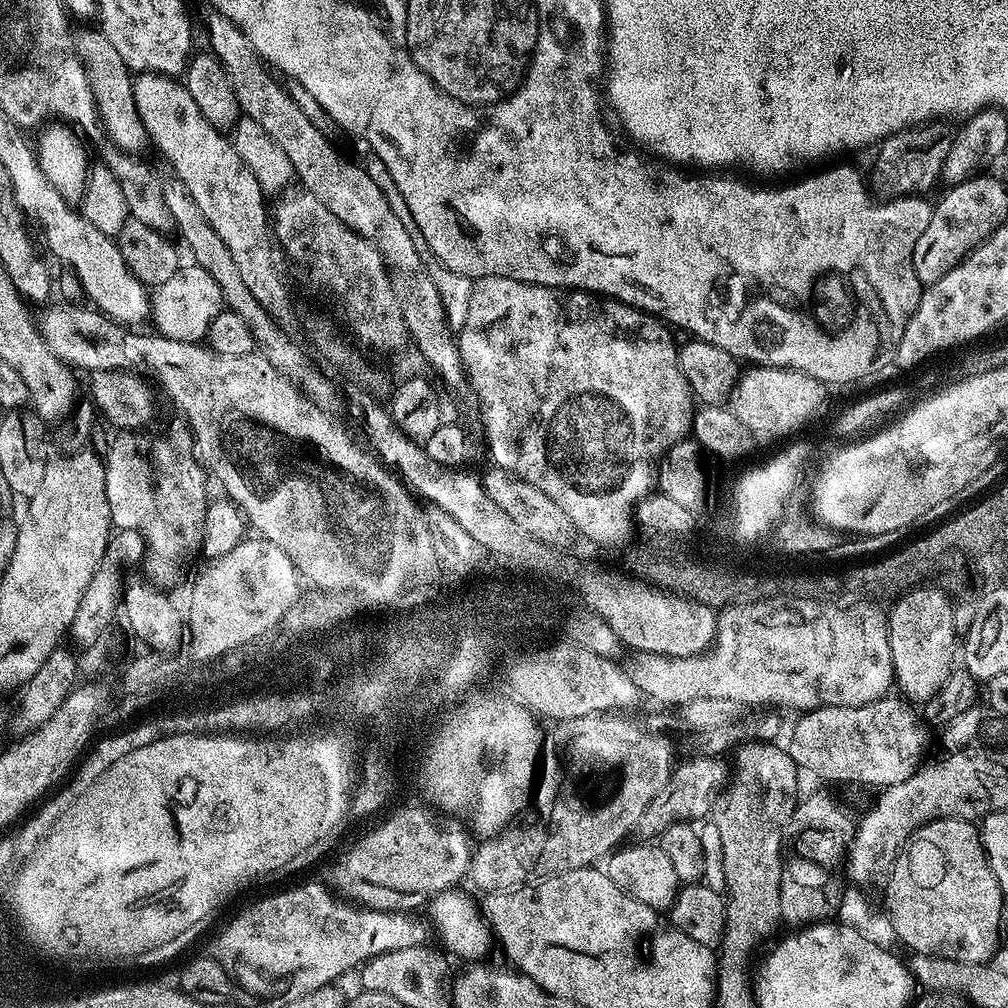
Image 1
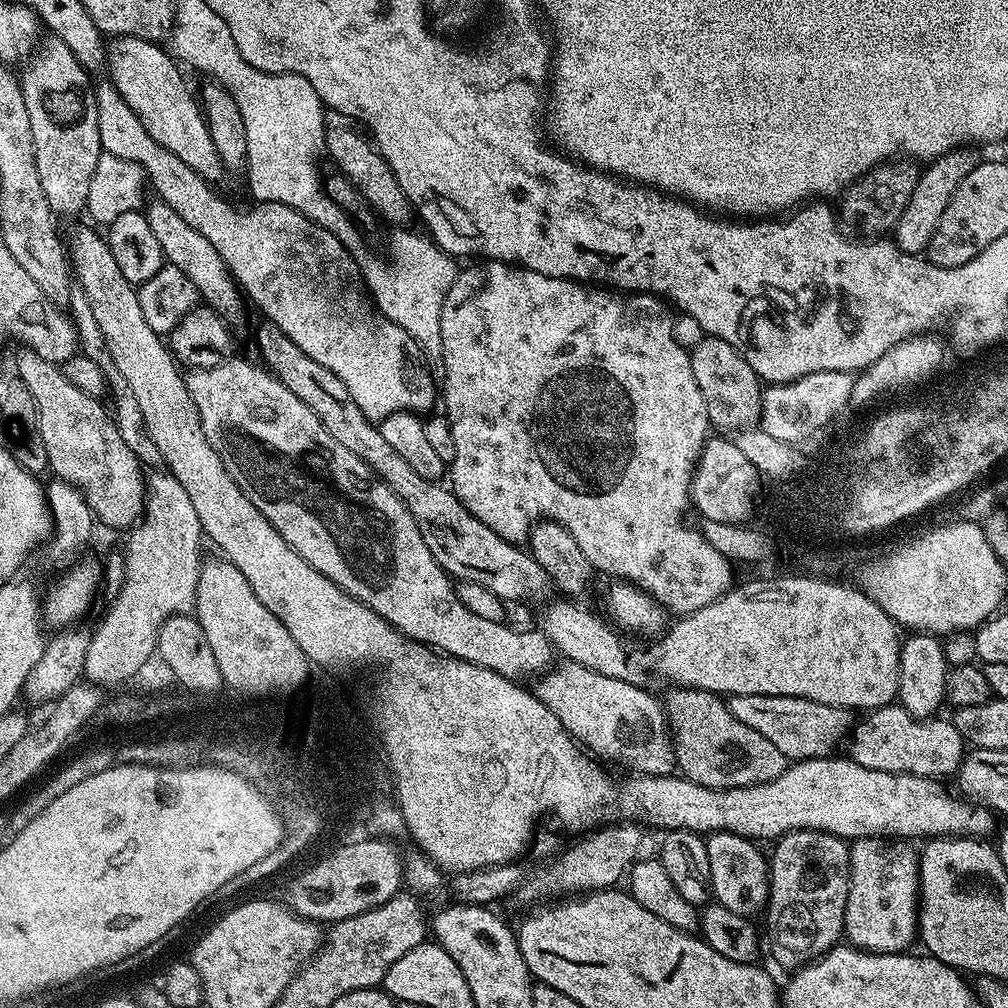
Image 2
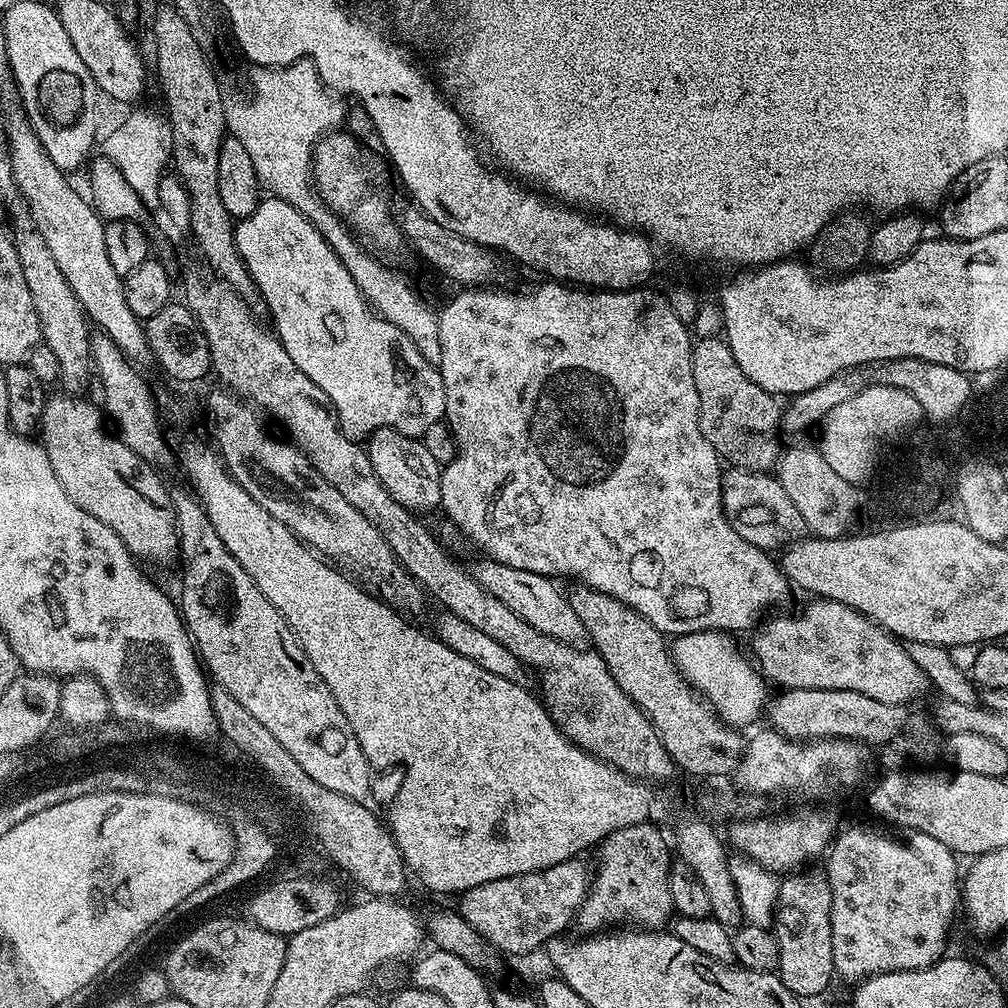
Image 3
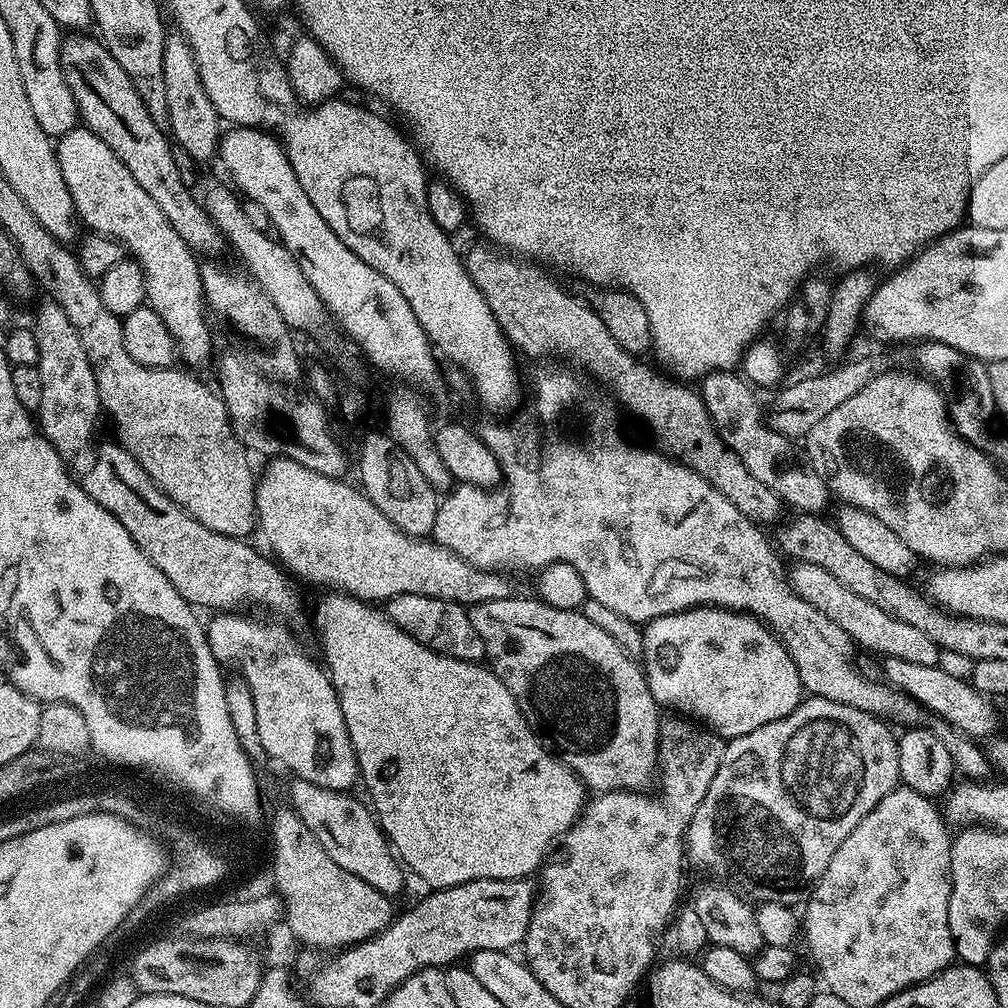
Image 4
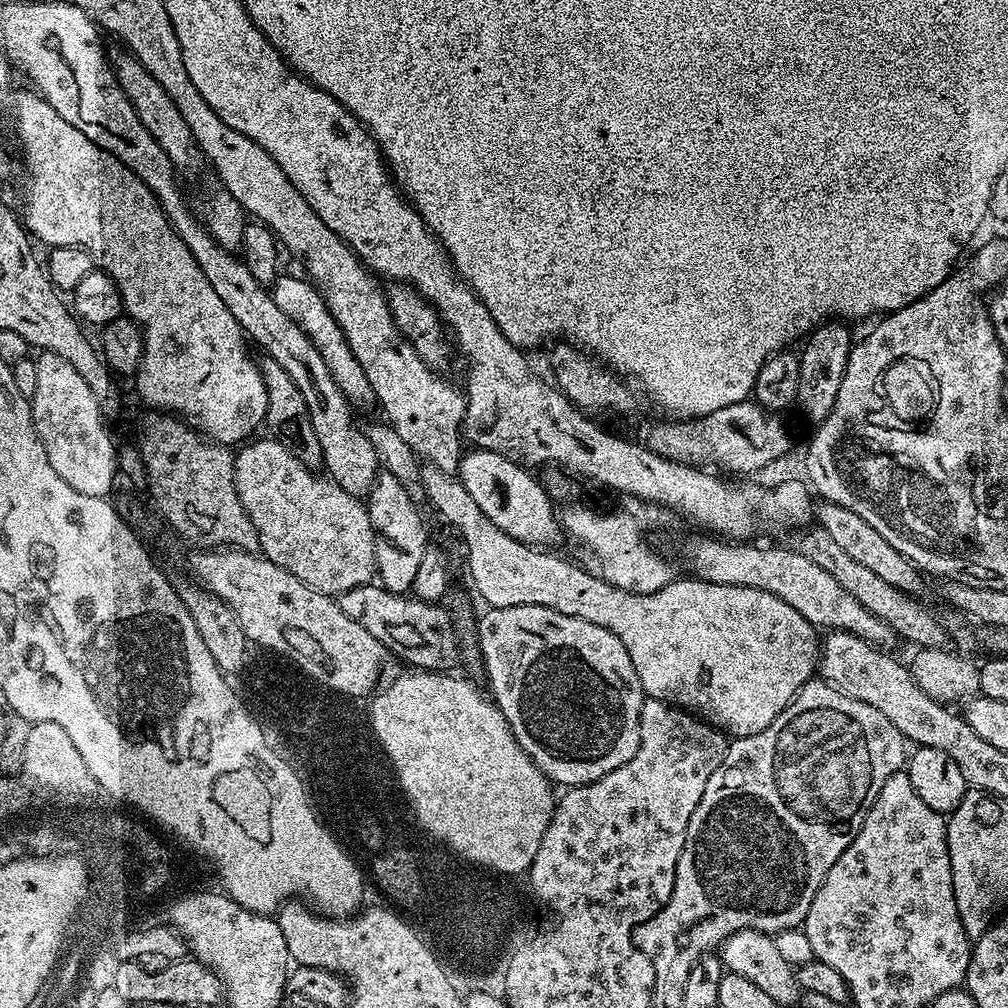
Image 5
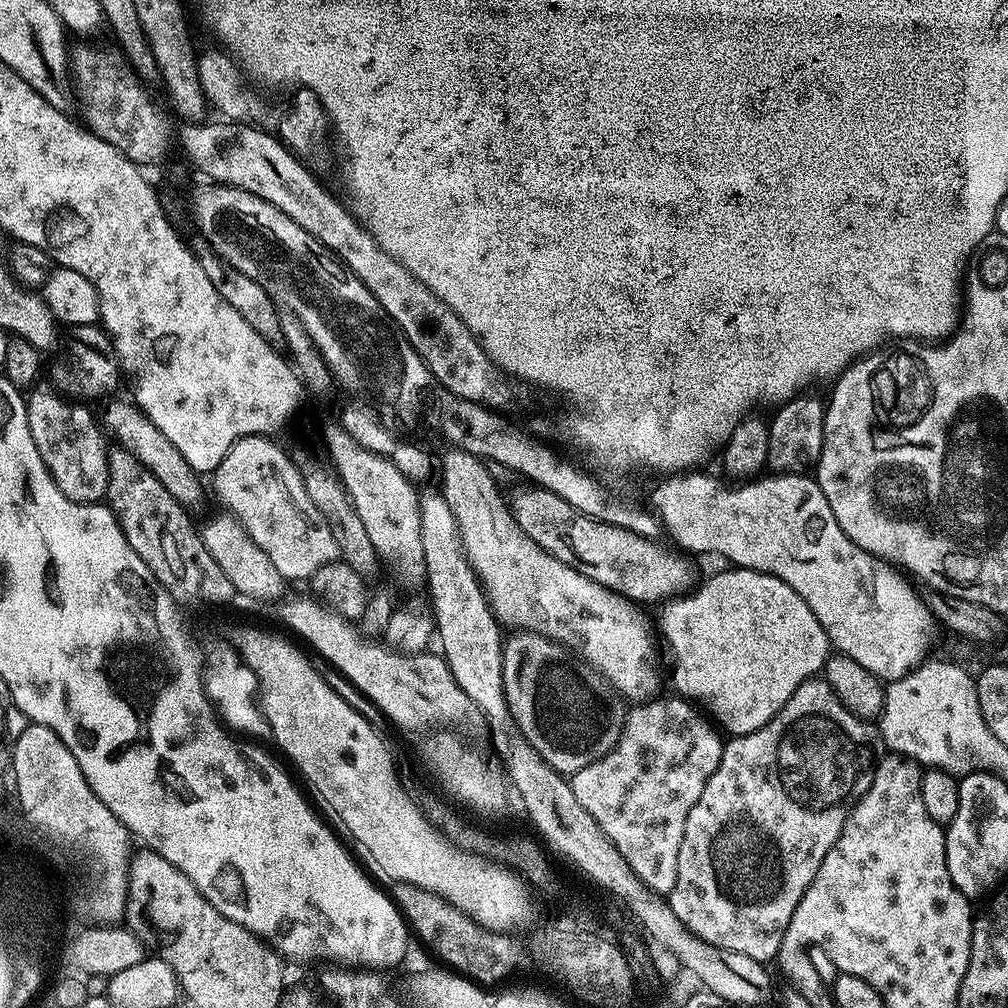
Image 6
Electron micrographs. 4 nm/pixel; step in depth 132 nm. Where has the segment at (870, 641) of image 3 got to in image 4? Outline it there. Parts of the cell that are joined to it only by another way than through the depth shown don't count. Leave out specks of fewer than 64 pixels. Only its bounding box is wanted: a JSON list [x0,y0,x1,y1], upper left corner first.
[882,657,996,738]

